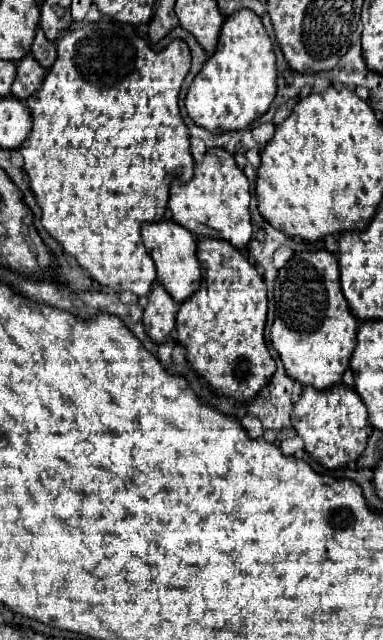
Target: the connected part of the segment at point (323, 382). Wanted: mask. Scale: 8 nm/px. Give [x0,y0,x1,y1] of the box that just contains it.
[270,248,358,390]

